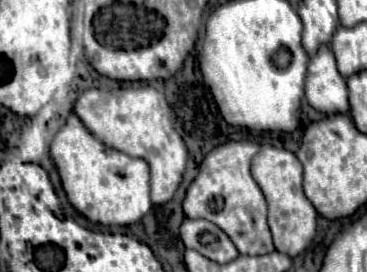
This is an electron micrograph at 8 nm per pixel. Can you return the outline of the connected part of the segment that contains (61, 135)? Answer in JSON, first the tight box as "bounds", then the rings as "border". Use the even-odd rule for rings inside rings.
{"bounds":[49,115,149,225],"border":[[[69,115],[65,127],[53,137],[49,153],[69,203],[89,221],[101,225],[131,225],[149,213],[149,165],[143,159],[105,147],[83,127],[77,115]]]}

